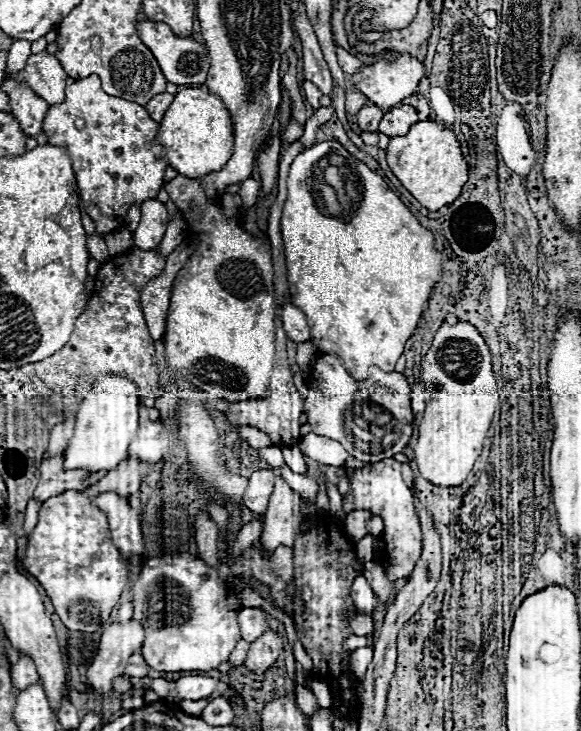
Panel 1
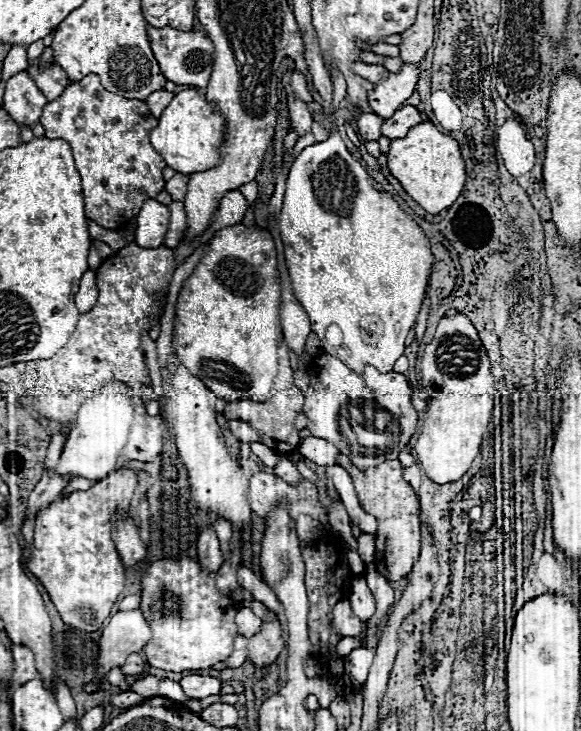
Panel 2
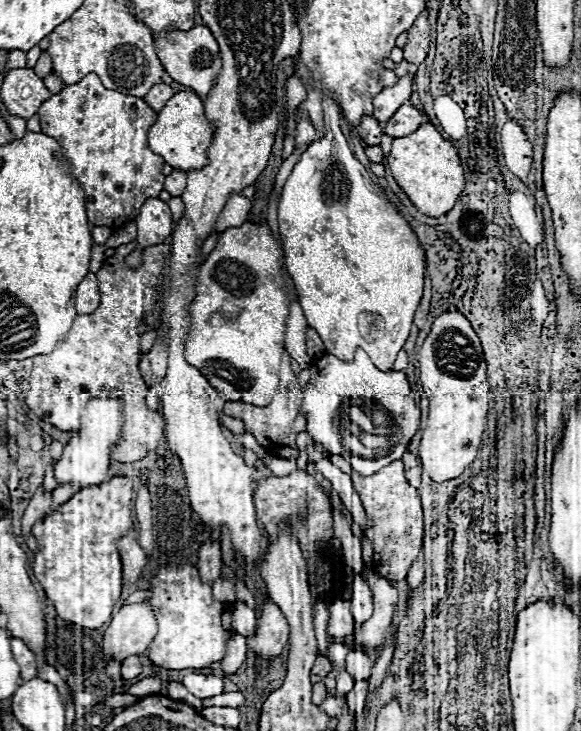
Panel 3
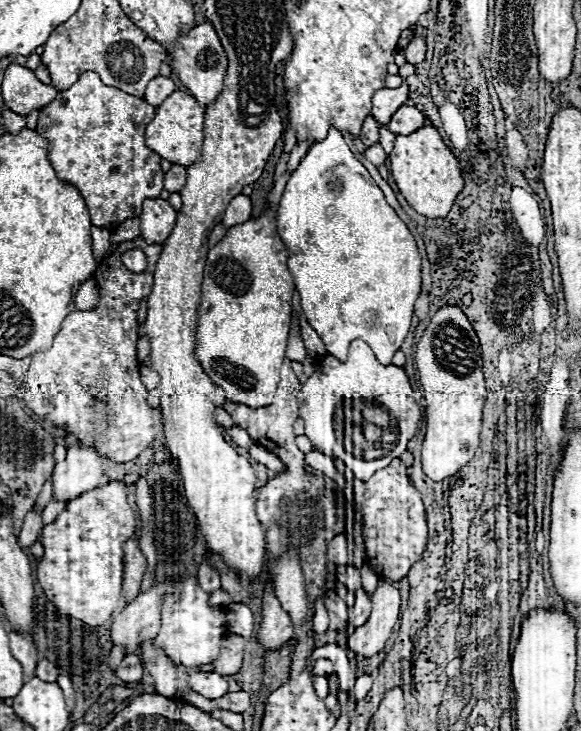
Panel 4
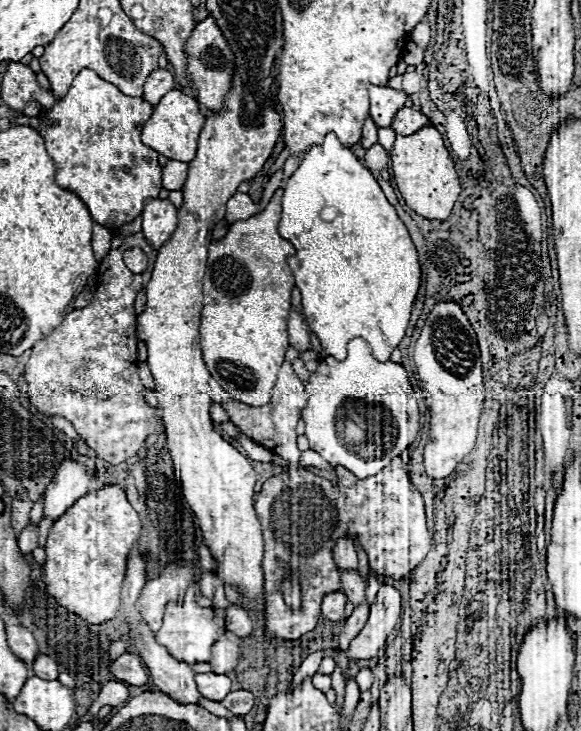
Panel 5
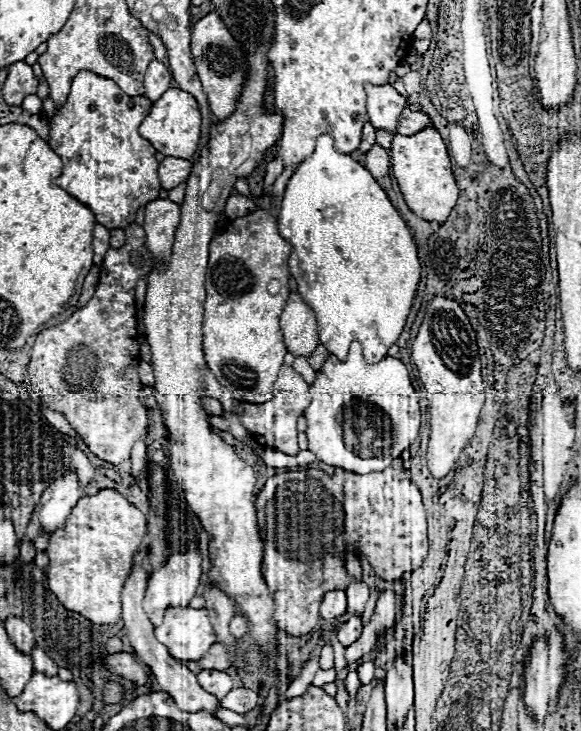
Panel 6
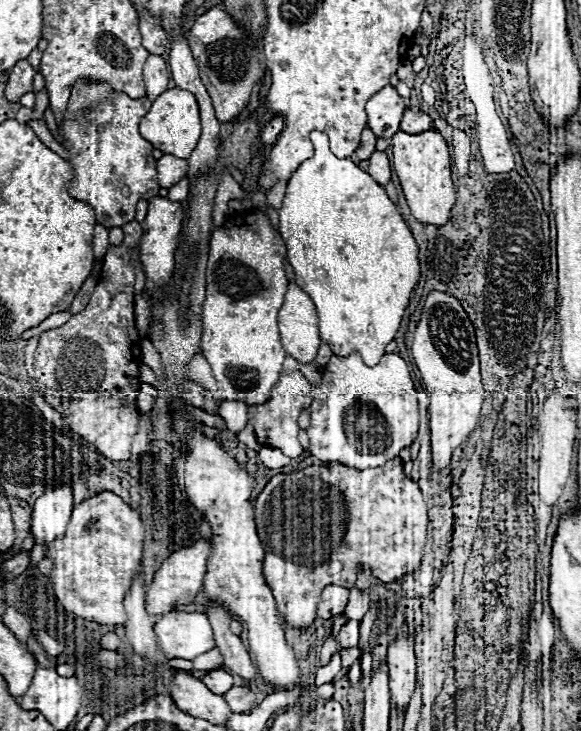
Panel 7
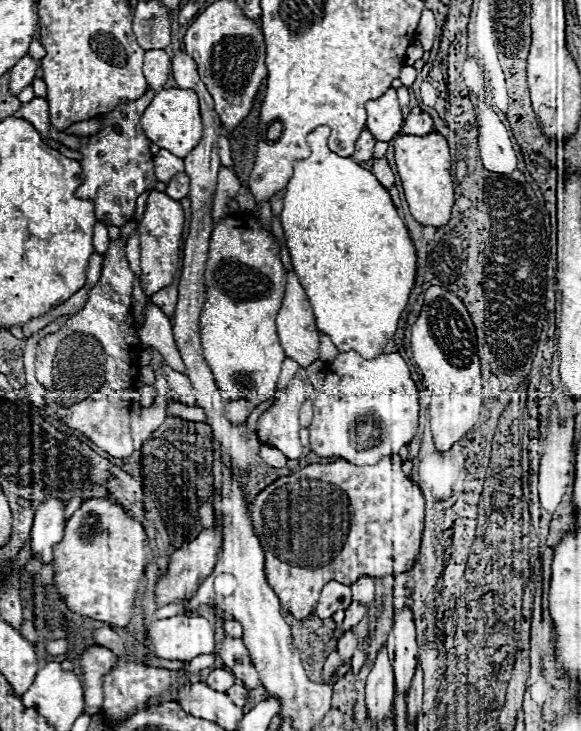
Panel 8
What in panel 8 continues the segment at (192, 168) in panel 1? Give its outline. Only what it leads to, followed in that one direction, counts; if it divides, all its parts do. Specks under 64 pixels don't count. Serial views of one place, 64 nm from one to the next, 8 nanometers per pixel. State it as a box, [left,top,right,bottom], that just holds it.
[140,88,202,158]

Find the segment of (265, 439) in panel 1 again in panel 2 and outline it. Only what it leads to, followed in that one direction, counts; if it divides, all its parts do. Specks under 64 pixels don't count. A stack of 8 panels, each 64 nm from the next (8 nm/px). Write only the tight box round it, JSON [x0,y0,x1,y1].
[228,420,260,442]

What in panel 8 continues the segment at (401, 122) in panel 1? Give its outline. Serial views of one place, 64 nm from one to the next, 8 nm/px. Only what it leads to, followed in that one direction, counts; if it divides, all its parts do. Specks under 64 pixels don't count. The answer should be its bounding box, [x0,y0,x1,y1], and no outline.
[402,112,434,136]

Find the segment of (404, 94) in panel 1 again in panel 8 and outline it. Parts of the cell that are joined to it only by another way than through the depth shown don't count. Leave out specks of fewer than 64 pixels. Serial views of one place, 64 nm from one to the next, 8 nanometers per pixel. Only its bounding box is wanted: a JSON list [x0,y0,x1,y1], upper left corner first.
[366,88,402,140]

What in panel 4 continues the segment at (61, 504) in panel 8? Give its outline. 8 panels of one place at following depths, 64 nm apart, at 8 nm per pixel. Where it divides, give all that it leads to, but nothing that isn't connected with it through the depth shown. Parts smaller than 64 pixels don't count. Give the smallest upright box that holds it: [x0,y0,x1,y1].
[52,446,104,502]

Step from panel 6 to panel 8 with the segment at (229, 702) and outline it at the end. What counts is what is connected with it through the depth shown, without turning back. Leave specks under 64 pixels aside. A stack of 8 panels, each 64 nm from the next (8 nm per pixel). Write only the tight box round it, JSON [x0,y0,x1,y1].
[226,686,248,706]

